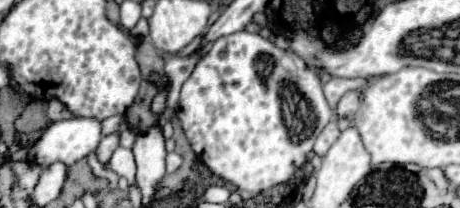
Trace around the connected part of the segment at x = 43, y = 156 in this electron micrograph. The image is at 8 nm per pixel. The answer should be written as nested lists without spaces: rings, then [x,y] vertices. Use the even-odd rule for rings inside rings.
[[[71,117],[65,121],[51,123],[39,141],[35,141],[27,153],[33,161],[43,167],[53,161],[63,161],[67,165],[85,159],[93,153],[101,141],[101,121]]]

